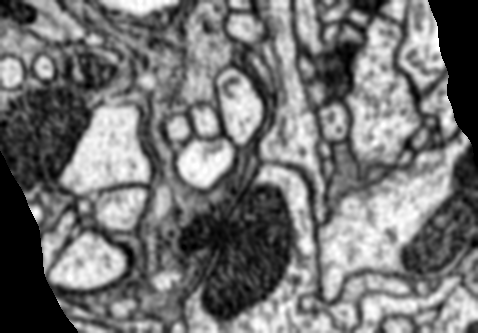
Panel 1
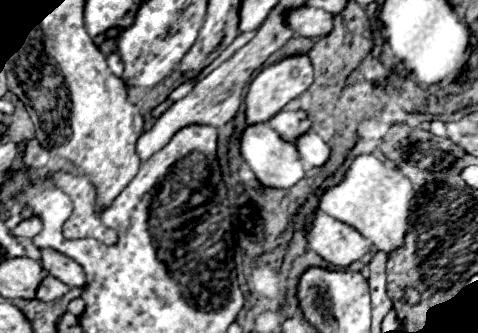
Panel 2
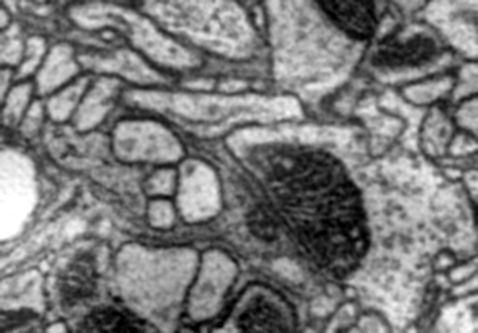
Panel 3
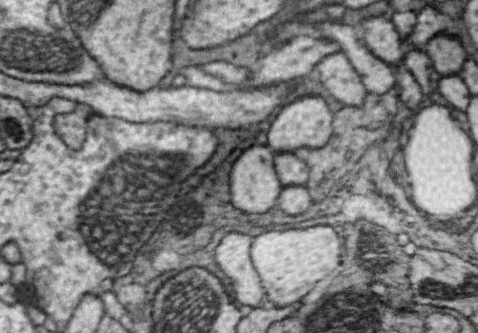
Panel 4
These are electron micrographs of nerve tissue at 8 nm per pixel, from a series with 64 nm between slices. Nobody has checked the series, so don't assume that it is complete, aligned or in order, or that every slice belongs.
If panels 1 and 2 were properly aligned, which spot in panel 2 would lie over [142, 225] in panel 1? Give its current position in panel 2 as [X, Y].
[315, 251]

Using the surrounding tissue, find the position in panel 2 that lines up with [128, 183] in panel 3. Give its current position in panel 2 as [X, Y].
[314, 99]

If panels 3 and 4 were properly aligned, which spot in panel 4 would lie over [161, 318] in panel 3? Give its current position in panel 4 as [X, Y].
[283, 302]

